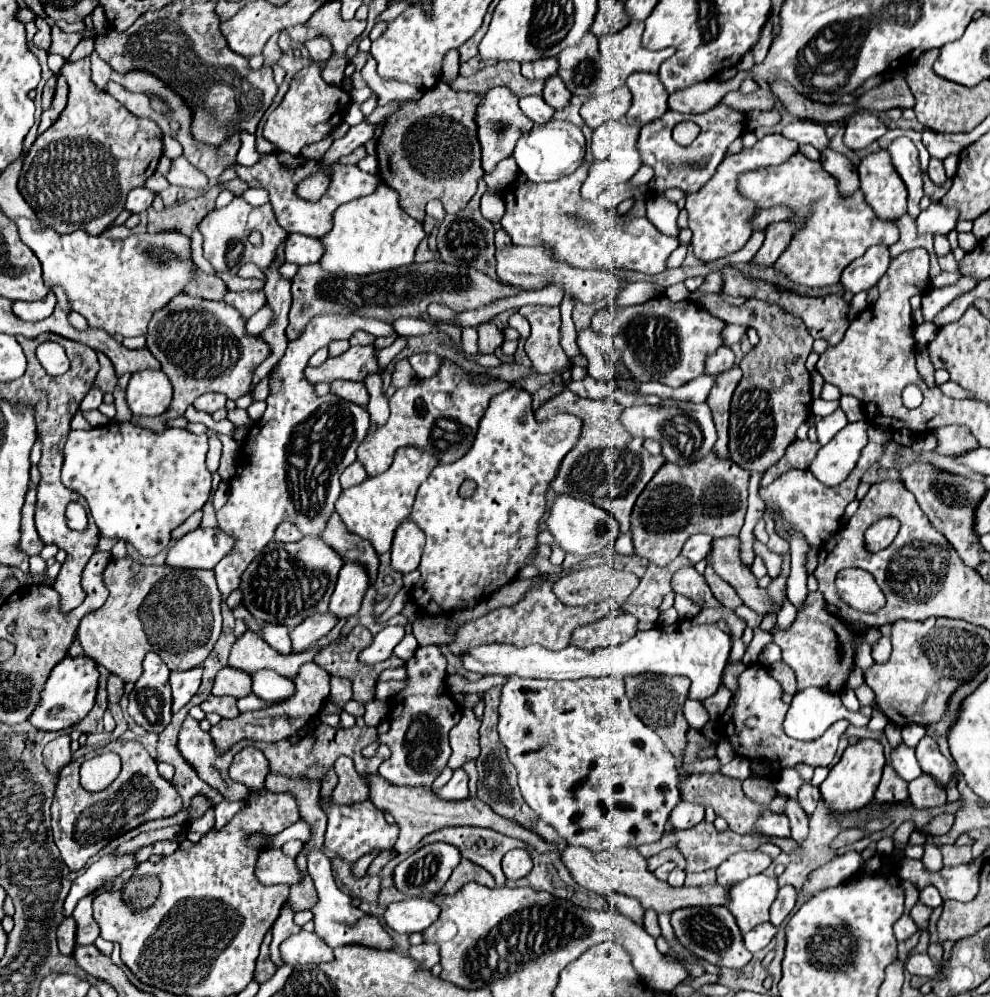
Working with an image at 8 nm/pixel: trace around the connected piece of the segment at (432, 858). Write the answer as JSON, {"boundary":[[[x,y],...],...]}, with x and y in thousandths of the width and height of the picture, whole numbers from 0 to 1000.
{"boundary":[[[454,846],[429,848],[399,870],[399,890],[413,900],[439,898],[464,864],[466,856],[462,850],[454,850]]]}

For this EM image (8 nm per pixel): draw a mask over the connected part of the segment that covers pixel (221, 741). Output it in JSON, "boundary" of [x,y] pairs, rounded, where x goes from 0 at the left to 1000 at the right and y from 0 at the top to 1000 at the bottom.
{"boundary":[[[316,663],[308,665],[302,669],[300,677],[296,679],[298,685],[298,695],[288,701],[286,705],[262,711],[262,713],[249,713],[241,715],[237,721],[223,721],[219,727],[213,729],[211,737],[215,741],[215,749],[219,755],[231,753],[237,745],[252,741],[252,743],[282,743],[282,741],[292,741],[298,737],[304,729],[308,729],[318,717],[322,717],[324,707],[328,705],[332,697],[332,677],[320,669]]]}

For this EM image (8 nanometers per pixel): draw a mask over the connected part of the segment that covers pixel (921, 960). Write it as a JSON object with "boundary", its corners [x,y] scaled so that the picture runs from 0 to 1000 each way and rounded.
{"boundary":[[[922,956],[916,966],[914,972],[920,978],[930,978],[930,980],[938,980],[938,982],[946,982],[953,974],[953,966],[942,966],[940,960],[936,956]]]}

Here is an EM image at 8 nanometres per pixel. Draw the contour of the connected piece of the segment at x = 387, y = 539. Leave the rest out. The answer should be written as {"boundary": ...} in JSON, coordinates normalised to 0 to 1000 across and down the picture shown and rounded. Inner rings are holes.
{"boundary":[[[405,448],[399,454],[399,462],[397,466],[381,476],[381,478],[371,478],[367,484],[346,490],[344,498],[338,505],[338,513],[344,517],[346,525],[351,527],[353,533],[365,537],[367,541],[375,543],[375,547],[379,549],[379,553],[383,557],[391,555],[395,551],[395,541],[399,531],[413,519],[417,503],[419,503],[419,494],[423,484],[427,484],[427,480],[441,468],[441,460],[437,460],[437,456],[433,456],[431,452],[423,452],[425,458],[423,462],[413,462],[409,456],[409,448]]]}

